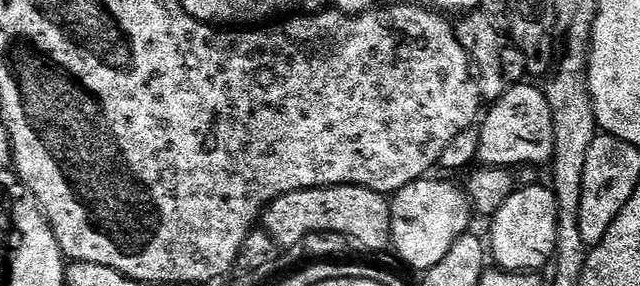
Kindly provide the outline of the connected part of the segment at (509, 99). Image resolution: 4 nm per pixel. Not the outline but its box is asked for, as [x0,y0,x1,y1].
[479,82,553,170]

